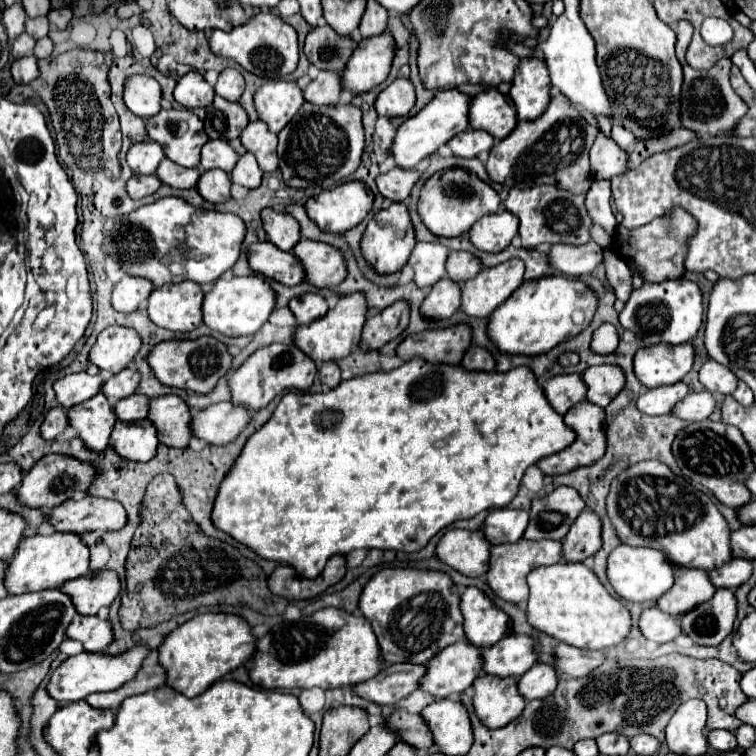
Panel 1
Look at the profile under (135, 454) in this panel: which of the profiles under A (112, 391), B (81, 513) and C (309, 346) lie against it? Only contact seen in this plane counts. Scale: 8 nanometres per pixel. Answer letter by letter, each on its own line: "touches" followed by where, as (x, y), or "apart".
A: apart
B: apart
C: apart

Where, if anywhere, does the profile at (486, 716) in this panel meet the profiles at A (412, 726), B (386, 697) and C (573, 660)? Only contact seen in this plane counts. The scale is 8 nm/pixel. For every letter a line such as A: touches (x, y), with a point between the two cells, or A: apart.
A: apart
B: apart
C: apart

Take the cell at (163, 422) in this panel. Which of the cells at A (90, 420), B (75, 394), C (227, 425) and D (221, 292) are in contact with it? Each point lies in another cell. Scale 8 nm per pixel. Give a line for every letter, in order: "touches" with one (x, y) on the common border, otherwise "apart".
A: apart
B: apart
C: touches (191, 426)
D: apart

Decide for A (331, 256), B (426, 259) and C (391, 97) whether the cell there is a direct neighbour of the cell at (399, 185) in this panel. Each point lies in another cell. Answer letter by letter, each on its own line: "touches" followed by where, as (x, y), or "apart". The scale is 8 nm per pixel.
A: apart
B: apart
C: apart

